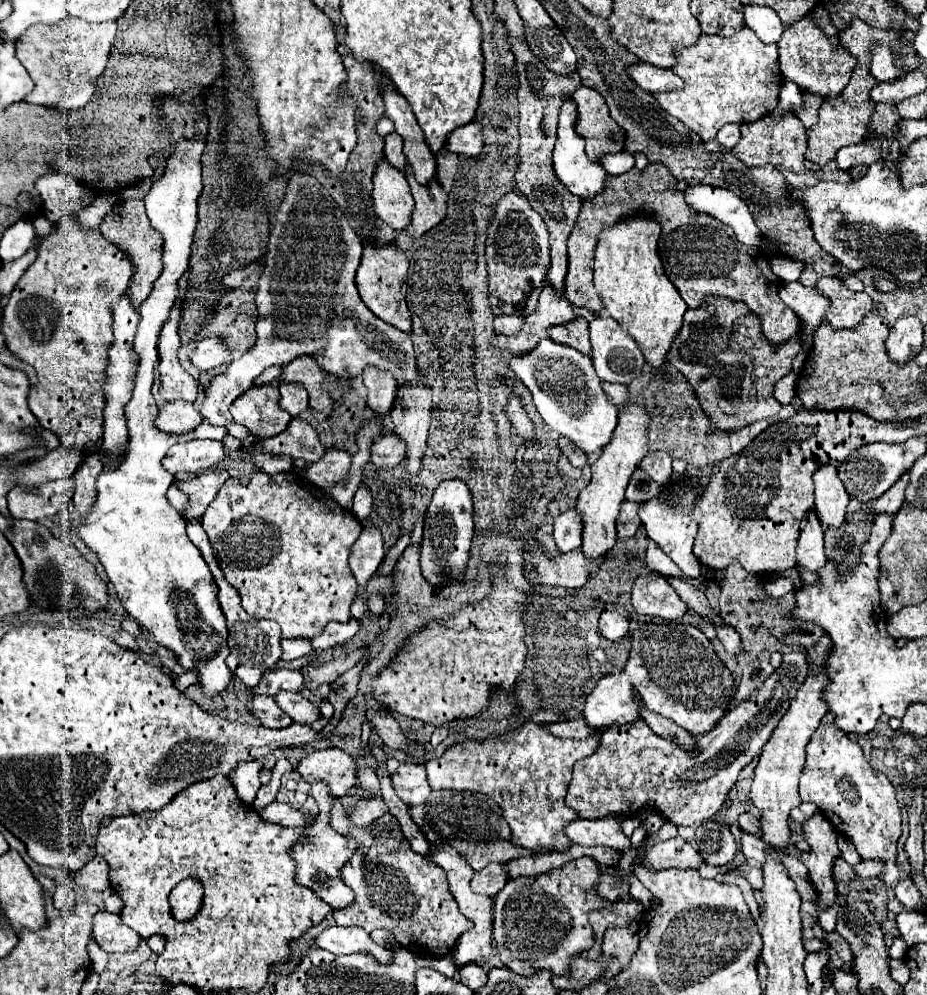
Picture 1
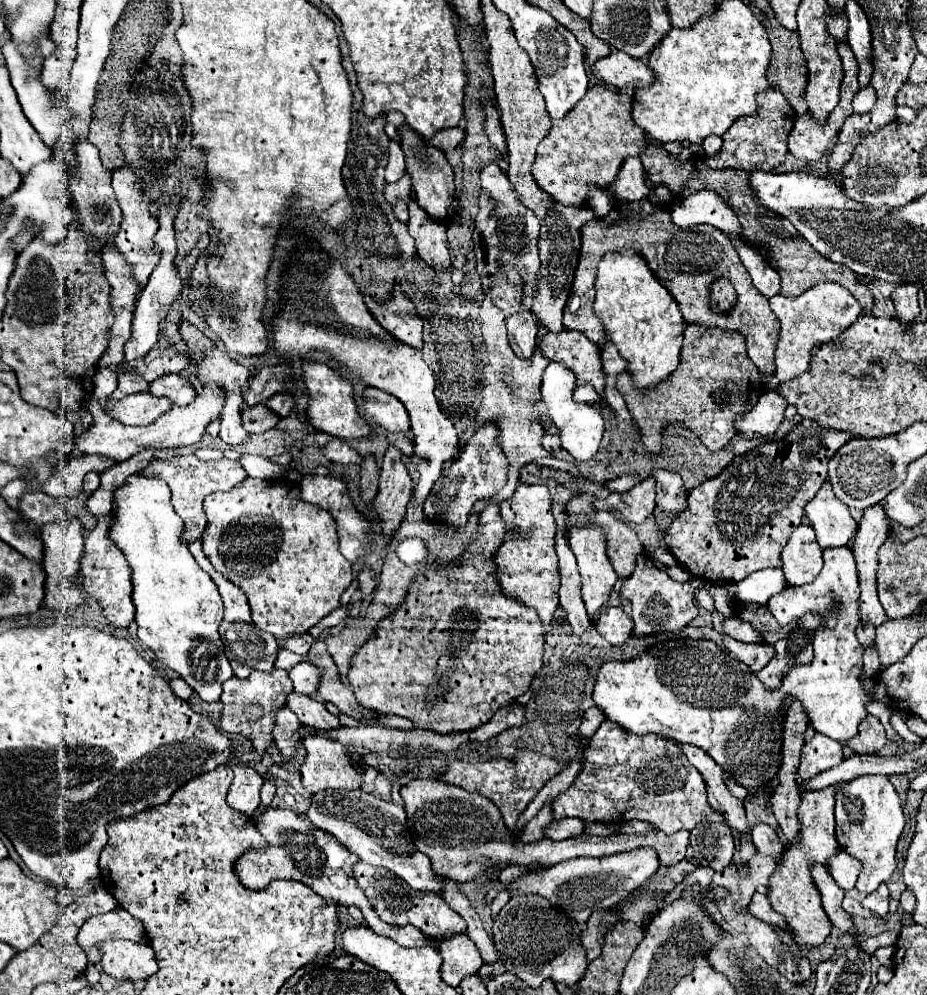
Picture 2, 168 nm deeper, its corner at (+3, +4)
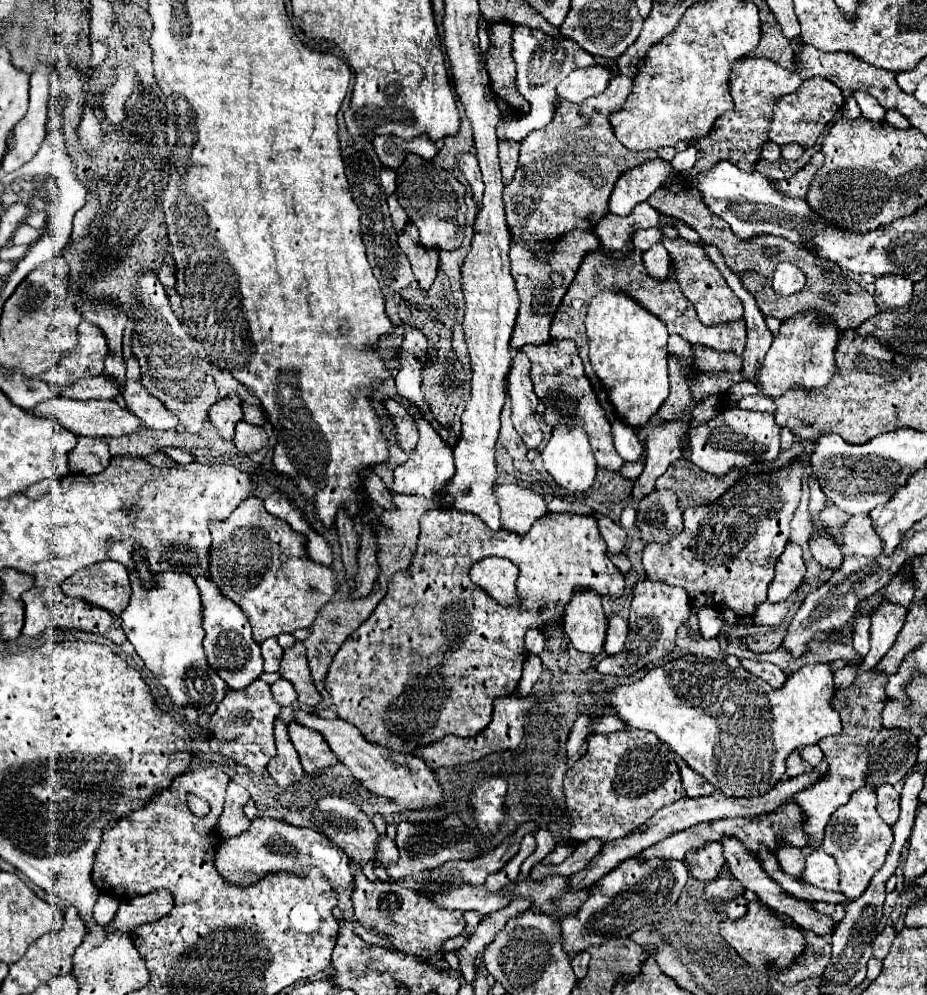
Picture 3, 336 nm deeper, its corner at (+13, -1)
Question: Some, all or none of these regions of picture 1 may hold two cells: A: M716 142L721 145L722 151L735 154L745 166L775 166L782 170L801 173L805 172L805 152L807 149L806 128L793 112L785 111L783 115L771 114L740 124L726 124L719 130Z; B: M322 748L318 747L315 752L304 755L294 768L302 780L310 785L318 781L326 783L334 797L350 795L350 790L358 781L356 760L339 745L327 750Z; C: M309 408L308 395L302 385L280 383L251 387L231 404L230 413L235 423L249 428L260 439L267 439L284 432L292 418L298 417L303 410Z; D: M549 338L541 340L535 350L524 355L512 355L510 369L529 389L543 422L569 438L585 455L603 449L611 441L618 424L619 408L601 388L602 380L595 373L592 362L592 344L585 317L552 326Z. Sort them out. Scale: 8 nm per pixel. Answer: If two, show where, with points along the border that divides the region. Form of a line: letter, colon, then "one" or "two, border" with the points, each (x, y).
A: two, border (740, 125), (740, 137), (730, 151)
B: one
C: two, border (277, 385), (279, 392), (278, 403), (292, 417)
D: two, border (549, 337), (564, 345), (570, 345), (591, 357)

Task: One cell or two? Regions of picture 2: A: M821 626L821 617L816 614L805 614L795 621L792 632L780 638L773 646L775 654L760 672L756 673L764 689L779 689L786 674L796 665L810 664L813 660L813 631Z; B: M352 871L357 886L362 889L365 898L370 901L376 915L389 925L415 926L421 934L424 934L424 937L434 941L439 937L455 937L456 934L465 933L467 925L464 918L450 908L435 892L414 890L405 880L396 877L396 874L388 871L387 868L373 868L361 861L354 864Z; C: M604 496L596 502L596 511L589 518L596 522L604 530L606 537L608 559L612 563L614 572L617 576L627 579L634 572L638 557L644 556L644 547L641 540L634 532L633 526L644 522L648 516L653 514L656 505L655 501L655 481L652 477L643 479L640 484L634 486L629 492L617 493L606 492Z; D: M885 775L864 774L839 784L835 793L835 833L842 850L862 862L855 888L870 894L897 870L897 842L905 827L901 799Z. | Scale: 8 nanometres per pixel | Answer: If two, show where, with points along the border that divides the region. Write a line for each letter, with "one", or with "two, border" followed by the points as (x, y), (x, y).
A: one
B: one
C: two, border (598, 511), (612, 512), (620, 520), (624, 520), (632, 526)
D: one

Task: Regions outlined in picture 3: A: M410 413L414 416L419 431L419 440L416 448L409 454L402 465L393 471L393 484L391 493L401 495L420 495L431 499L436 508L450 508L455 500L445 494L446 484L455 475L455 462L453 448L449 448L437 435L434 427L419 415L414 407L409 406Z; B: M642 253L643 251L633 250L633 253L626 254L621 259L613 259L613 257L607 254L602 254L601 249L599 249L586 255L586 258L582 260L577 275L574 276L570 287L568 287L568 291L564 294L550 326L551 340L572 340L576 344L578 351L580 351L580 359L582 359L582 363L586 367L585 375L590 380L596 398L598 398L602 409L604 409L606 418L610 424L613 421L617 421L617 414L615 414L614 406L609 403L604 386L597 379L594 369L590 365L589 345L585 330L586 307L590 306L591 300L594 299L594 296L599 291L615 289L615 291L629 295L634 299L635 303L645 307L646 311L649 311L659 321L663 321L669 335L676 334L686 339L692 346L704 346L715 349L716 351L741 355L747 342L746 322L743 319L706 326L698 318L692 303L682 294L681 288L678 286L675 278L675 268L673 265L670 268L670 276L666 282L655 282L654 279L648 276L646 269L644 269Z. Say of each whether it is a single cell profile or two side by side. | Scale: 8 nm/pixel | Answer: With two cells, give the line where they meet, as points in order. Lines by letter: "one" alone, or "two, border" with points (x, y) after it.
A: one
B: one

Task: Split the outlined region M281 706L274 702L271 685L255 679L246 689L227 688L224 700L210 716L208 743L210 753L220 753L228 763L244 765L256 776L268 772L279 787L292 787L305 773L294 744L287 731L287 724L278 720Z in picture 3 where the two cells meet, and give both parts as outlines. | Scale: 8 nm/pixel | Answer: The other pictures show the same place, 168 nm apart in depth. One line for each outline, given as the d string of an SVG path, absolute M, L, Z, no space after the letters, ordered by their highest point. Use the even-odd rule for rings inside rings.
M260 678L241 691L227 688L224 700L219 703L208 723L210 753L220 753L222 757L226 757L222 760L244 765L256 776L264 775L268 762L277 752L273 729L280 710L281 706L272 698L271 685Z
M276 720L273 732L277 752L268 762L267 772L279 787L292 787L305 771L288 735L287 724Z

